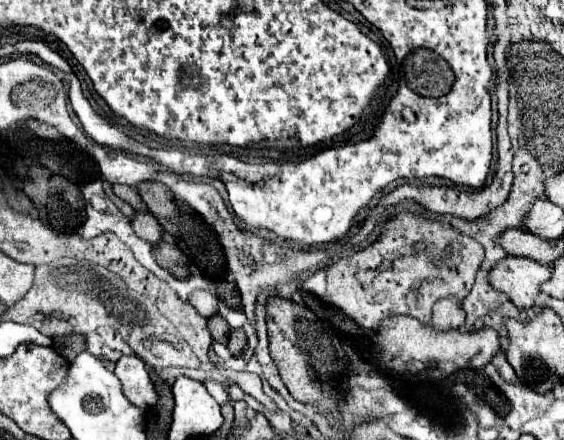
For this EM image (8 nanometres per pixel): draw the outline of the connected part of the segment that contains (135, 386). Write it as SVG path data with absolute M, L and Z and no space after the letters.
M122 356L116 362L114 374L122 382L122 392L124 396L138 408L146 410L156 404L158 394L150 382L150 376L146 372L144 362L138 356Z

